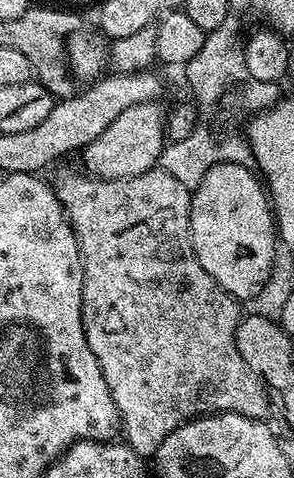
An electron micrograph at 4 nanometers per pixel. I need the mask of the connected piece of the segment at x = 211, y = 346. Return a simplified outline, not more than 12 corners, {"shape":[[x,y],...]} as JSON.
{"shape":[[162,170],[67,184],[125,442],[267,395]]}

